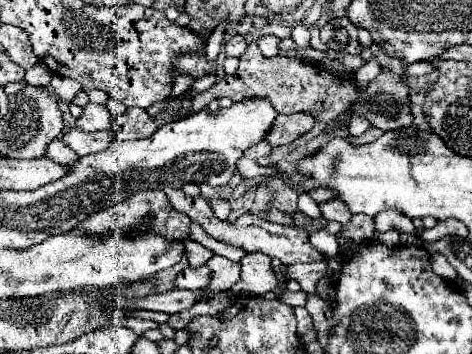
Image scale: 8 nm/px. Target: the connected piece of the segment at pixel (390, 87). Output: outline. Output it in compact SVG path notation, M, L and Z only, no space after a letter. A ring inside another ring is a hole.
M251 42L245 54L239 58L239 68L233 76L225 76L209 90L189 98L187 114L201 112L209 106L211 100L223 98L223 96L231 98L233 102L243 102L243 98L269 98L269 102L279 114L293 114L293 112L313 114L315 122L327 124L331 128L337 128L335 120L351 108L353 112L349 114L349 118L361 116L385 132L399 130L413 124L413 114L409 106L409 86L403 80L403 76L399 76L397 72L389 68L381 68L379 76L371 80L365 88L361 88L355 76L333 74L315 62L305 62L305 60L287 58L287 56L265 58L255 42Z

